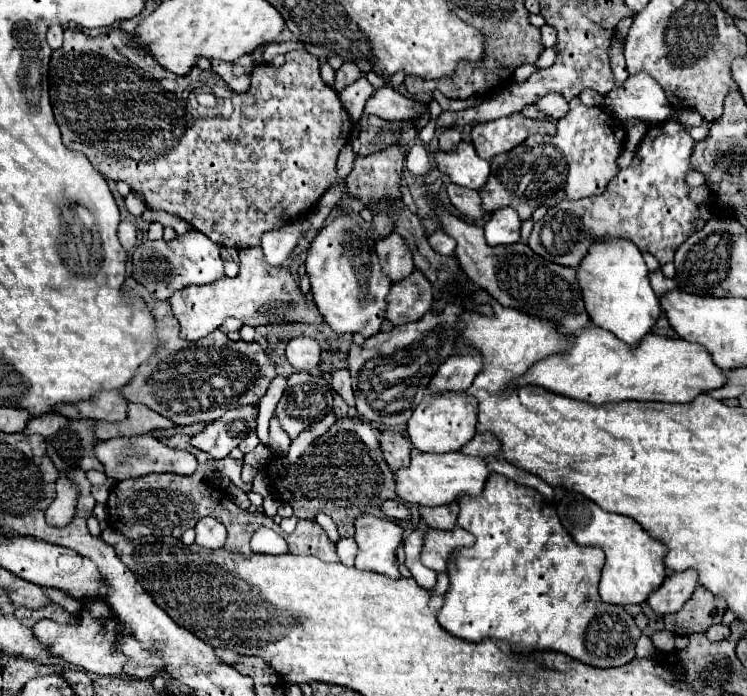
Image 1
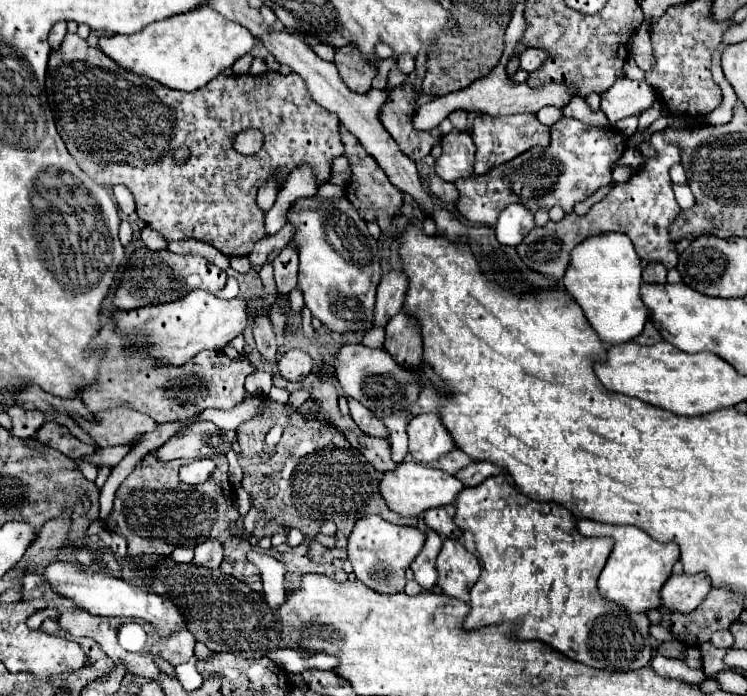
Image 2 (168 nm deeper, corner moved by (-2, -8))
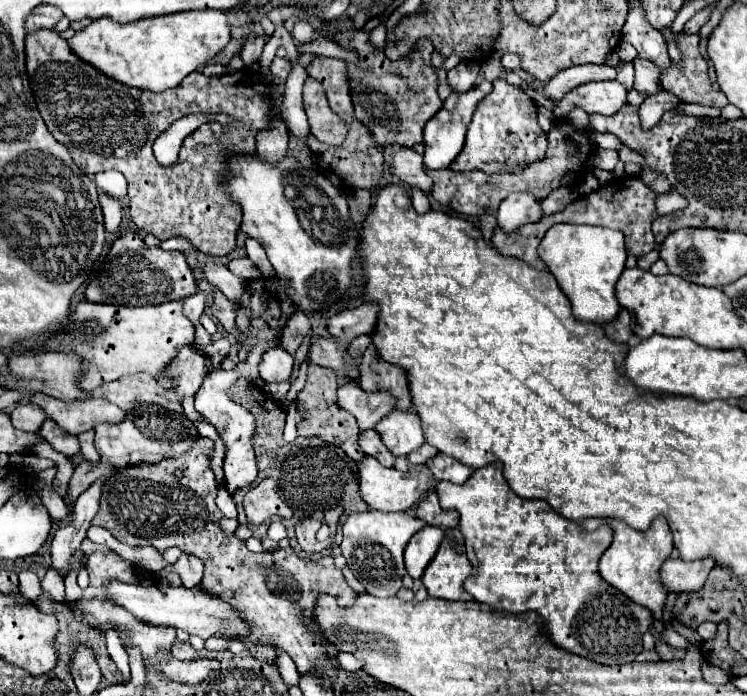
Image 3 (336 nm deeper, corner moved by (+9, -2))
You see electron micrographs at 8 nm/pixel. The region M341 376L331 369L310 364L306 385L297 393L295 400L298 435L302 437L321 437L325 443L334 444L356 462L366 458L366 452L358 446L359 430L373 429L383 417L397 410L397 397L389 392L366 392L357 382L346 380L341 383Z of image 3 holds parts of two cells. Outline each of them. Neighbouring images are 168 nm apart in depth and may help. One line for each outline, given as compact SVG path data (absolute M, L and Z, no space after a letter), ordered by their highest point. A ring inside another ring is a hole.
M310 364L306 377L306 385L297 393L295 400L297 414L296 423L298 435L302 437L321 437L325 443L334 444L348 454L350 459L356 462L366 458L366 452L358 446L356 418L348 411L341 409L337 404L337 390L339 389L341 376L331 369Z
M346 380L337 390L337 404L356 418L359 430L373 429L383 417L397 410L397 397L389 392L366 392L357 382Z

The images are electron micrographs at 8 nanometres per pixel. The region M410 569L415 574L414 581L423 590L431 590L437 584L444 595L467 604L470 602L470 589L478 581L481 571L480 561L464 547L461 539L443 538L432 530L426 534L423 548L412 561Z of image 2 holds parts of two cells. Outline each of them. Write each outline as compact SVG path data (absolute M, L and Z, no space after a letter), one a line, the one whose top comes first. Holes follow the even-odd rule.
M430 530L426 534L423 548L411 563L410 569L415 574L414 581L417 581L423 590L431 590L438 581L436 560L443 543L444 538Z
M444 538L436 560L437 585L444 595L470 602L470 589L480 577L480 561L464 547L461 539Z

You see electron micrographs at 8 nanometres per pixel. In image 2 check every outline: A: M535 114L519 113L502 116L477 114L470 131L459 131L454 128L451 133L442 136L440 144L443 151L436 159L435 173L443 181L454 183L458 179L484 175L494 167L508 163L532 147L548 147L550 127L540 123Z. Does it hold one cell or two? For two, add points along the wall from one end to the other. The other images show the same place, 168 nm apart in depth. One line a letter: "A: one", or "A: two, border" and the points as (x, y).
A: two, border (469, 131), (475, 147), (472, 169), (474, 175)

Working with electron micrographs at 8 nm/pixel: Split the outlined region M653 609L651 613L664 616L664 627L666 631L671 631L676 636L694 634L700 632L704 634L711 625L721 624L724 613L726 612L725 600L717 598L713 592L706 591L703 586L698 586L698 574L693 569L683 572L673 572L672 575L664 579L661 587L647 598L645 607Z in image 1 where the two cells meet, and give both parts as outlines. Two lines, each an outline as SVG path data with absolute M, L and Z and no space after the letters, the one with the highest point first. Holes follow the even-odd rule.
M693 569L683 572L673 572L664 579L661 587L647 598L645 607L649 606L651 613L667 615L676 613L683 608L683 604L691 599L698 587L698 574Z
M698 586L691 599L683 604L683 608L680 611L664 615L664 627L666 631L671 631L676 636L688 636L696 632L704 634L711 625L721 624L725 612L725 600L717 598L716 595L713 595L713 592L706 591L703 586Z

